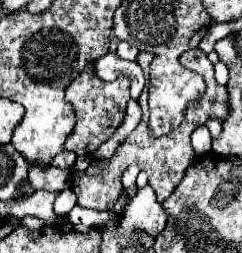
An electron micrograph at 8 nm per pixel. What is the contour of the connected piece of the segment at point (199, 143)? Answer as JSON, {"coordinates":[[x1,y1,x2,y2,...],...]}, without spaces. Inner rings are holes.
{"coordinates":[[203,126,203,128,197,128,193,134,191,134,191,142,193,142,193,150,197,156,203,156,211,150,211,134,209,130]]}

